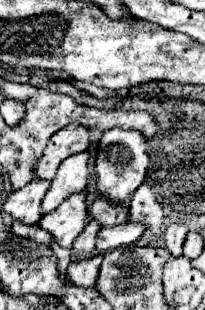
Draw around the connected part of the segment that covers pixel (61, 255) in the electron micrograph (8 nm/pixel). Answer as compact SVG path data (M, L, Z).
M52 238L52 250L55 256L58 258L58 268L60 270L60 277L62 280L66 279L66 271L68 264L71 262L71 251L67 248L62 248L56 243L56 240Z

